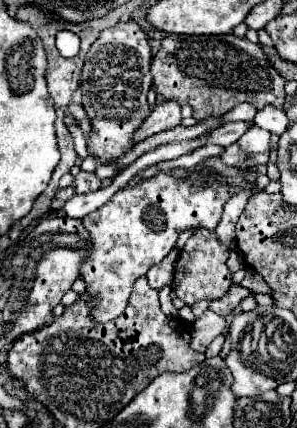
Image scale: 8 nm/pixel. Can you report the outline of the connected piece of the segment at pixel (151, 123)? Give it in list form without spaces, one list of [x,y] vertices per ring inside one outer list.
[[[163,102],[163,104],[157,104],[151,110],[151,116],[137,130],[135,138],[137,140],[143,140],[143,138],[149,138],[149,136],[159,134],[163,130],[171,130],[171,128],[179,126],[181,120],[183,120],[183,116],[181,116],[181,104],[179,102]]]

